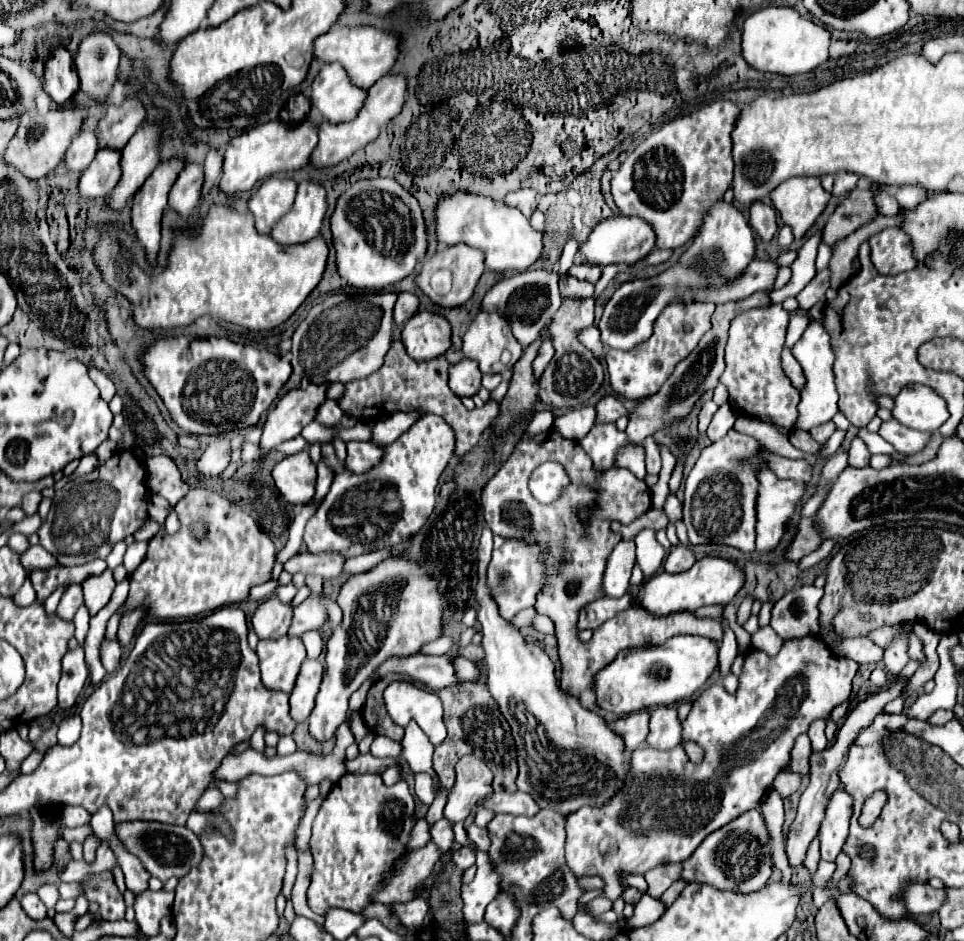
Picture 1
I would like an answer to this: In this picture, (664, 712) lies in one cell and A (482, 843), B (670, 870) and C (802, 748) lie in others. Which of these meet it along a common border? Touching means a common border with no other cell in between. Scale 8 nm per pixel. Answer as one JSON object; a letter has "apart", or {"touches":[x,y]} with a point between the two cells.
{"A":"apart","B":"apart","C":"apart"}

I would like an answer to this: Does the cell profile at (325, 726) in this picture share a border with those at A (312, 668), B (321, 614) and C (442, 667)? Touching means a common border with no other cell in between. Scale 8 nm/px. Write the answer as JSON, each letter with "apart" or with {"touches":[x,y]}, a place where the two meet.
{"A":{"touches":[318,690]},"B":{"touches":[341,612]},"C":{"touches":[393,656]}}

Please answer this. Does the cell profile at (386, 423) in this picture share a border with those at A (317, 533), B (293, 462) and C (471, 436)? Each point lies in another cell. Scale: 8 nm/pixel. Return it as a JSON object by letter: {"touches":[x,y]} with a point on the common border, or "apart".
{"A":{"touches":[404,432]},"B":"apart","C":{"touches":[399,411]}}

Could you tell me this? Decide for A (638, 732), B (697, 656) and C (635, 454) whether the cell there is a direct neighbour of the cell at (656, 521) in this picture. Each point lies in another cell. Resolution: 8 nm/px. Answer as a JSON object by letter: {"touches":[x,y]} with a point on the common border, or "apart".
{"A":"apart","B":"apart","C":"apart"}

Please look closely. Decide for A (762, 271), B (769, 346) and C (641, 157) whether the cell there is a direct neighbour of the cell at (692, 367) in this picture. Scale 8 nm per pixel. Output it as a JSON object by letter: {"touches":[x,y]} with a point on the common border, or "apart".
{"A":{"touches":[744,298]},"B":{"touches":[727,336]},"C":"apart"}

